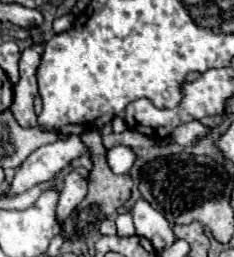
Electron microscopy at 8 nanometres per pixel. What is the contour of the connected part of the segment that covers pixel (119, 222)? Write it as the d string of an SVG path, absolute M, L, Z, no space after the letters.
M122 212L116 218L116 226L118 226L118 236L132 236L134 234L134 224L132 224L132 216L130 212Z

